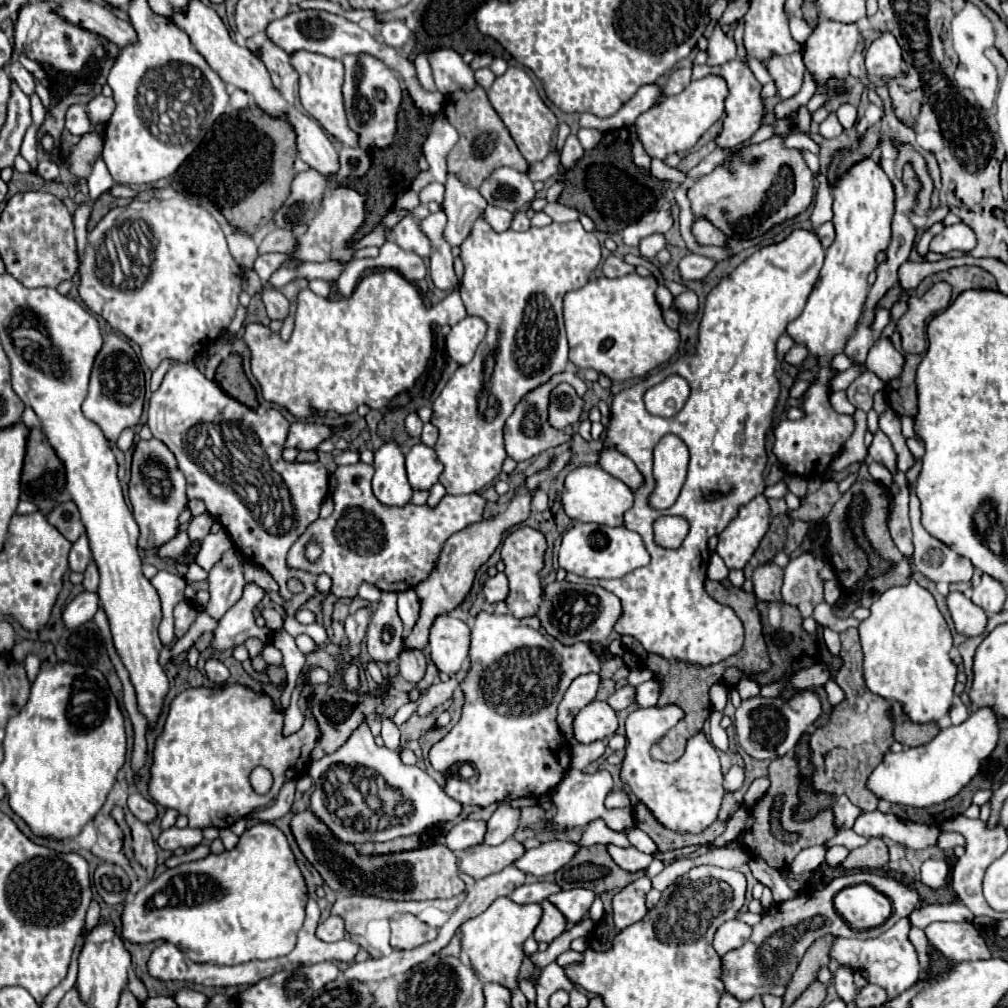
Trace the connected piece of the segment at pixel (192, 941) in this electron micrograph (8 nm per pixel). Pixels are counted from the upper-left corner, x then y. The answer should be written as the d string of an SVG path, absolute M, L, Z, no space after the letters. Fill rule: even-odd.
M257 823L247 829L233 851L207 855L205 859L167 869L141 889L121 915L121 935L131 943L167 941L179 947L195 963L241 965L253 959L277 959L293 951L297 931L303 925L307 905L307 885L295 863L285 835L271 823ZM259 887L259 895L243 889Z

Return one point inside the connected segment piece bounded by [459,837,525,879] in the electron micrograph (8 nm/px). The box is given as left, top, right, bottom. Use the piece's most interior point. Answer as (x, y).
(482, 860)

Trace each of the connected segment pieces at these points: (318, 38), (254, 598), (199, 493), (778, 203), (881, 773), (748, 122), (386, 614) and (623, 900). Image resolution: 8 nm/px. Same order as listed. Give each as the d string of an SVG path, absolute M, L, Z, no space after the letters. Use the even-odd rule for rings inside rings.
M295 11L295 13L289 13L285 15L283 19L277 19L275 23L271 23L267 27L267 37L279 45L281 49L285 49L287 53L295 53L295 51L311 51L311 53L321 53L321 55L327 55L331 59L343 59L345 55L353 53L367 53L367 55L373 55L377 59L381 59L383 63L391 65L403 85L407 87L409 95L413 97L415 105L425 113L425 115L431 115L431 117L437 117L443 109L443 103L445 103L445 95L439 95L439 91L435 93L427 93L419 81L417 81L417 75L415 75L415 67L413 63L401 55L397 49L393 47L387 47L383 41L377 41L373 35L369 35L365 29L361 29L357 23L351 23L349 19L341 17L341 15L333 15L333 13L327 13L327 11Z
M245 585L243 597L219 619L217 629L211 637L211 647L215 653L233 649L235 645L245 643L247 637L259 637L263 643L271 641L271 629L257 627L253 609L263 599L265 591L257 585Z
M177 363L173 365L165 377L161 387L151 395L149 399L149 429L155 439L163 441L173 455L177 457L179 469L187 477L187 501L201 499L209 511L209 515L221 523L221 527L229 533L231 541L237 545L237 549L253 563L261 565L279 585L279 595L285 601L285 615L293 617L303 603L307 603L311 597L317 595L317 575L305 573L301 569L291 569L287 565L287 551L291 549L291 543L303 535L303 531L319 517L319 507L327 495L329 489L329 473L321 463L285 463L281 459L283 443L287 439L289 423L283 417L279 409L269 411L251 411L249 407L241 405L239 401L231 399L227 393L221 391L221 387L205 379L205 375L193 365L193 363ZM211 425L219 425L219 431L229 431L229 435L223 435L223 445L215 447L211 439ZM297 577L303 581L305 591L299 595L289 593L287 579Z
M771 137L759 145L749 145L743 151L737 151L729 165L717 165L711 173L697 179L689 191L687 197L691 201L691 211L695 217L703 217L709 223L713 223L727 239L755 239L775 225L785 223L787 219L797 217L803 213L811 201L813 201L815 185L813 185L813 173L807 167L805 159L797 149L785 149L781 137Z
M975 709L969 719L961 725L951 725L943 731L937 733L937 737L933 741L929 741L927 745L921 747L905 747L899 753L885 753L883 761L877 765L877 769L869 775L867 779L867 789L877 797L877 799L885 799L889 803L897 803L897 805L907 805L907 807L929 807L935 803L943 803L951 797L955 797L977 773L981 767L981 761L985 761L991 751L995 749L999 739L999 727L997 727L997 717L991 709Z
M734 59L724 65L709 67L706 64L695 65L691 77L705 77L705 75L717 74L723 77L728 86L728 96L725 100L725 118L721 135L717 137L719 147L735 147L749 139L761 125L763 117L763 99L761 99L761 83L753 77L749 67L745 67L740 59Z
M381 593L367 631L367 651L375 663L393 663L401 651L403 623L397 615L397 593Z
M643 875L639 879L635 879L633 883L629 883L623 891L619 891L613 897L613 921L619 931L645 917L647 891L651 891L651 879L647 875Z

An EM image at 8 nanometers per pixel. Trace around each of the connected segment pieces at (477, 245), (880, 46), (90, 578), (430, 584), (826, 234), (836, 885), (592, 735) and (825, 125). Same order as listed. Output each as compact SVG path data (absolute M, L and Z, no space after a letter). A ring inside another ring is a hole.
M479 217L471 235L461 245L461 259L465 265L465 275L459 285L461 299L467 307L467 315L481 317L487 323L487 335L471 363L461 365L451 375L441 395L433 401L431 423L439 429L435 453L445 465L439 483L449 495L477 493L501 473L501 465L507 457L503 449L503 425L507 417L515 411L519 399L523 399L527 391L533 391L553 375L565 371L569 363L569 345L563 327L563 295L587 283L591 271L601 261L601 247L597 237L587 233L579 221L531 227L525 233L517 233L513 229L495 233Z
M881 33L865 49L865 69L869 77L901 75L901 47L891 33Z
M91 561L87 571L85 571L85 579L83 579L83 587L85 591L97 591L97 585L99 585L99 571L97 571L97 565Z
M517 487L515 489L515 495L513 499L509 501L507 509L497 513L495 517L491 519L483 519L479 523L473 523L469 527L465 527L463 531L457 531L453 533L443 549L441 549L441 555L439 559L435 561L435 567L431 569L431 575L427 575L427 579L423 579L423 583L417 583L413 589L421 601L421 615L419 615L419 621L417 625L413 627L413 631L409 633L407 637L407 643L405 647L409 649L423 649L427 645L427 639L429 639L429 627L433 625L433 619L437 615L443 615L443 613L449 613L451 609L455 609L457 605L461 605L461 601L465 599L465 595L469 593L471 585L473 585L473 579L475 579L475 573L477 569L493 555L493 551L501 545L503 541L503 535L523 523L527 517L529 517L529 503L531 503L531 495L525 487Z
M825 223L825 225L821 225L821 227L817 229L817 235L819 235L821 245L827 249L827 247L833 243L833 239L835 239L835 229L833 229L833 223Z
M855 871L849 875L837 877L825 889L819 889L819 891L803 891L797 899L785 901L783 905L781 903L773 905L763 915L763 919L753 927L753 935L751 935L753 945L749 945L749 941L747 941L743 947L729 951L727 955L721 957L721 981L725 985L725 991L735 995L739 1001L747 1001L747 999L753 999L753 997L759 997L765 993L781 997L785 993L787 983L791 981L797 965L799 965L803 953L817 937L835 935L835 937L871 939L871 937L877 937L883 931L887 931L889 927L893 927L899 919L909 917L911 911L917 909L917 905L919 905L919 895L913 889L909 889L905 883L901 885L895 879L887 879L887 877L869 873L869 871ZM859 883L867 883L867 885L875 887L879 893L887 895L887 899L891 901L893 913L891 913L891 919L887 919L887 923L883 923L883 927L855 931L855 929L847 927L847 921L835 911L833 897L841 889L851 887L851 885L859 885Z
M593 701L575 715L573 731L579 743L593 743L597 739L613 737L617 725L617 713L605 701Z
M829 117L829 119L825 119L825 121L821 123L819 133L821 133L821 137L825 137L825 139L833 139L833 137L839 137L839 135L843 133L843 127L841 127L841 123L839 123L835 117Z

